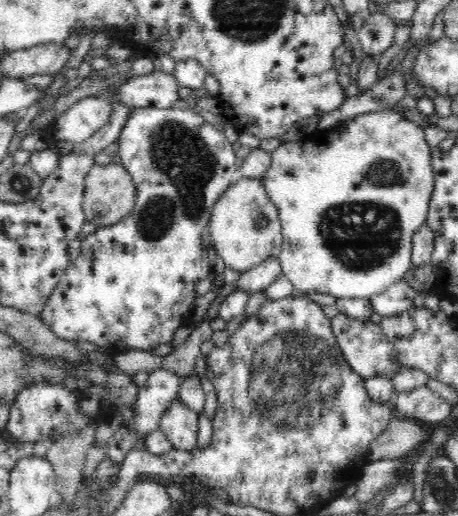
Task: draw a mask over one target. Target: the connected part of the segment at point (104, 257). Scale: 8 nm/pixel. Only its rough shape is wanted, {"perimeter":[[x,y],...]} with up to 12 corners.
{"perimeter":[[194,109],[131,111],[137,199],[36,314],[154,354],[212,277],[202,235],[241,177]]}

